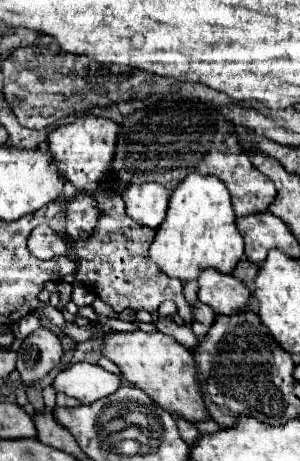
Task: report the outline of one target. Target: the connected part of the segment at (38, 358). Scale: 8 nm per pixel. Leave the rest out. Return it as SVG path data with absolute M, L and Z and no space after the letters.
M46 327L32 331L18 349L18 371L24 385L44 377L62 357L62 343L58 335Z

